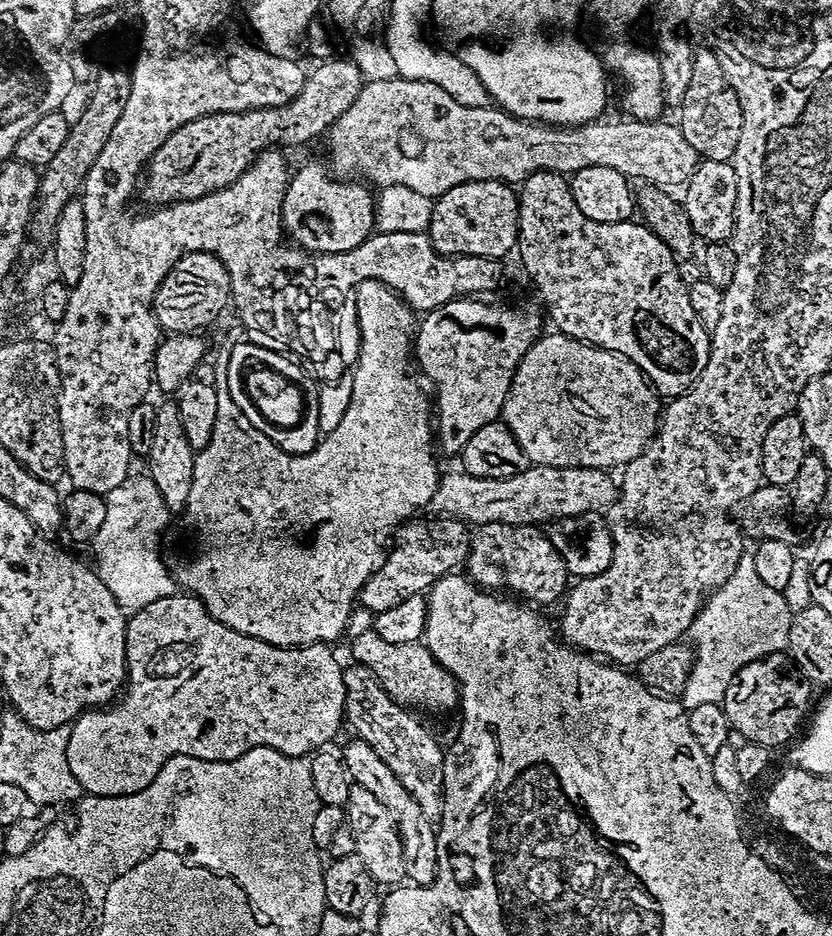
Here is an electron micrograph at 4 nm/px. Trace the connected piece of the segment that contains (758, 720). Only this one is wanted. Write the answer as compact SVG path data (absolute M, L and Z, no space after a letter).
M771 652L736 671L730 686L726 686L724 713L733 733L741 732L745 741L776 750L779 744L789 739L788 744L797 735L796 727L803 722L804 715L809 715L812 691L813 685L791 655Z

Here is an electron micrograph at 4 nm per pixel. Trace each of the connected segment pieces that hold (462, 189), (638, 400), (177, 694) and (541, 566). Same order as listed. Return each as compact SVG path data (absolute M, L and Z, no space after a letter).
M500 180L462 182L462 186L454 186L446 190L446 194L435 197L426 231L433 250L443 256L481 256L487 260L499 261L500 256L517 247L520 239L520 202L517 189Z
M541 335L522 358L506 394L504 425L518 438L518 446L522 446L532 464L605 470L629 464L656 435L662 411L661 397L642 370L617 352L596 348L583 340L571 340L568 336L551 335Z
M175 594L150 602L144 609L133 611L127 617L126 630L126 683L118 699L107 705L85 710L71 723L70 740L66 749L74 777L78 778L83 791L90 796L125 796L138 794L154 782L158 770L162 770L165 760L172 756L193 756L203 760L233 760L246 754L252 748L273 748L287 756L303 756L316 751L323 744L333 743L340 732L340 723L345 723L346 686L344 668L336 661L333 650L326 644L304 644L300 648L275 648L270 642L250 638L222 622L218 622L204 608L204 603L191 594Z
M486 523L479 525L472 535L470 550L464 568L470 580L485 590L500 590L506 586L509 593L531 603L556 603L565 595L570 573L561 555L554 549L547 533L537 525Z

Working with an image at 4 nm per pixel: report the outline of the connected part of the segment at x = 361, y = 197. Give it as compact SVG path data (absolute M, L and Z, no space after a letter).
M323 163L304 164L291 173L280 219L291 243L305 253L349 252L372 235L376 222L376 201L371 187L352 178L333 174Z

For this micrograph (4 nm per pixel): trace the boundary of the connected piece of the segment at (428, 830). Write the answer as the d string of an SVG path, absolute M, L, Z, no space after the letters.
M352 738L349 744L343 745L343 750L346 770L350 774L352 783L370 790L370 794L374 794L374 798L378 798L378 802L382 802L382 806L390 810L390 818L394 818L398 826L405 877L409 881L412 879L416 884L435 885L438 868L438 842L436 841L437 825L433 817L422 811L422 806L418 806L414 794L410 794L410 790L406 790L406 786L402 786L398 778L394 778L394 770L390 770L390 766L386 766L386 762L382 762L382 758L378 758L378 754L374 754L374 750L364 740Z

